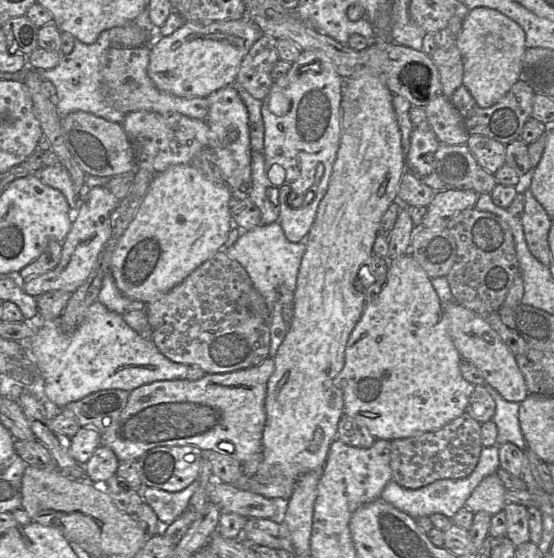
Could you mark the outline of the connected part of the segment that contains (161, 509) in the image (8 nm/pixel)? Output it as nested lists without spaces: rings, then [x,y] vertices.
[[[197,480],[178,492],[143,487],[142,497],[153,509],[161,525],[168,526],[186,511],[190,498],[197,488]]]

